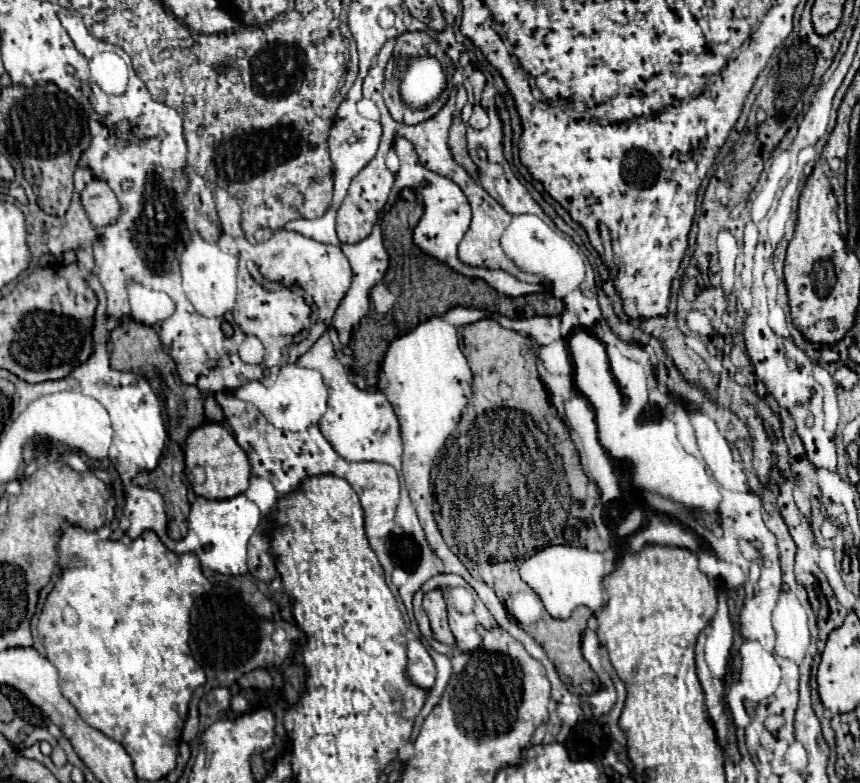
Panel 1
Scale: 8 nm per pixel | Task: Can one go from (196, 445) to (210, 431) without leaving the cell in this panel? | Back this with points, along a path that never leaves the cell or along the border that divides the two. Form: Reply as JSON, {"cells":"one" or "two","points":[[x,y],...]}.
{"cells":"one","points":[[207,442]]}

